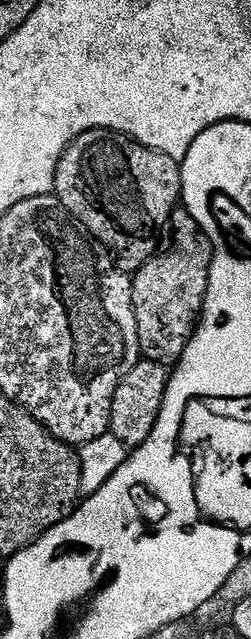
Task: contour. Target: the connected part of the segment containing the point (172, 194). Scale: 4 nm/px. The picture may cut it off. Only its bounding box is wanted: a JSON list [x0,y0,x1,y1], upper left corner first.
[53,131,181,273]

